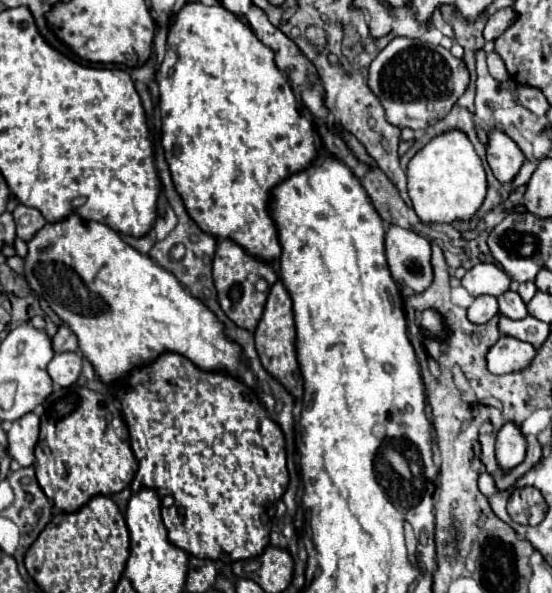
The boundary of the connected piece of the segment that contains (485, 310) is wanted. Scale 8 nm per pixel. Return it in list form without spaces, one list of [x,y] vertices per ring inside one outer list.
[[[477,296],[475,302],[467,308],[467,318],[473,324],[485,324],[497,314],[497,298]]]

